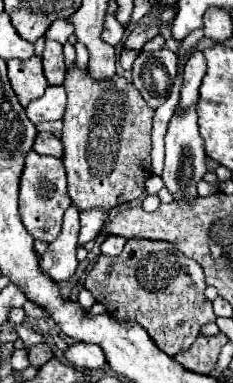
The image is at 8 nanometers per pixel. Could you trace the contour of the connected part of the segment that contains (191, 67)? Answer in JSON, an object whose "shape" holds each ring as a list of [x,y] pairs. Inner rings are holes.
{"shape":[[[196,51],[190,55],[190,59],[186,61],[186,69],[184,69],[184,83],[182,83],[182,97],[180,97],[180,105],[188,107],[194,105],[198,101],[198,89],[202,83],[202,77],[206,73],[206,57],[204,53]]]}

